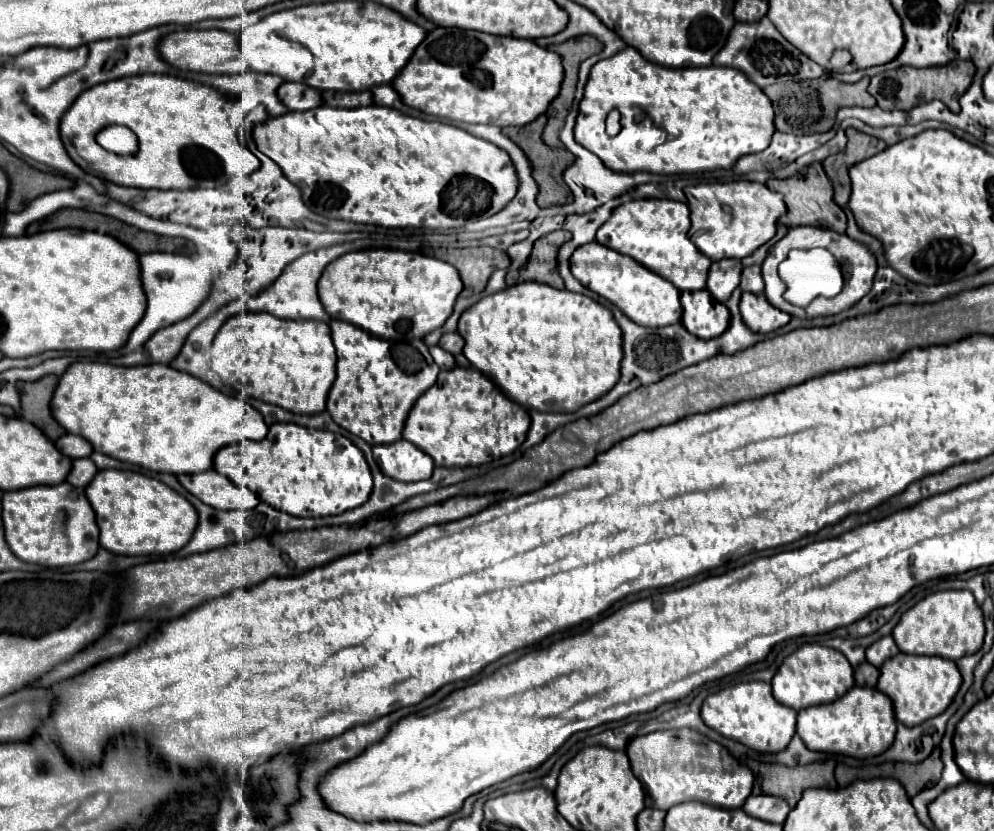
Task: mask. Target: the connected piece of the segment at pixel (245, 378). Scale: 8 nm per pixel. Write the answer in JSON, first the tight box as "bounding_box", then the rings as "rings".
{"bounding_box":[212,313,336,415],"rings":[[[238,313],[230,317],[218,331],[212,345],[212,369],[226,385],[246,387],[250,397],[266,403],[274,403],[282,409],[300,415],[314,415],[326,409],[326,397],[334,383],[336,351],[330,339],[330,327],[324,321],[292,321],[280,319],[270,313]]]}

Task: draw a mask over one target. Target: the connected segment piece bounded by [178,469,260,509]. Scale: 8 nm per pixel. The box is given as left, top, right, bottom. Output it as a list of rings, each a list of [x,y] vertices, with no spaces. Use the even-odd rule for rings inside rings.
[[[208,469],[200,475],[178,475],[178,481],[200,501],[216,509],[252,509],[260,503],[258,495],[248,487],[232,483],[232,479]]]

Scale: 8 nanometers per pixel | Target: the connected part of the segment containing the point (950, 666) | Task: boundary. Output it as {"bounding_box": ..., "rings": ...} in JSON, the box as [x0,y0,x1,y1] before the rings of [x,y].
{"bounding_box":[876,653,960,727],"rings":[[[898,653],[880,667],[880,679],[876,687],[892,699],[896,721],[906,727],[914,727],[916,723],[924,723],[924,719],[932,719],[932,715],[946,711],[960,689],[960,671],[956,671],[956,663],[950,659]]]}

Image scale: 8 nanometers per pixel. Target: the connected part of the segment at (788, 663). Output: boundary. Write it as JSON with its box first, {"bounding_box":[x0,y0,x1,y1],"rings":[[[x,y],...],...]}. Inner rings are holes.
{"bounding_box":[770,643,854,711],"rings":[[[806,643],[782,661],[770,685],[776,701],[800,711],[804,707],[822,705],[844,695],[844,691],[854,687],[854,669],[850,667],[848,659],[840,655],[840,651],[832,651],[830,647],[822,647],[818,643]]]}

